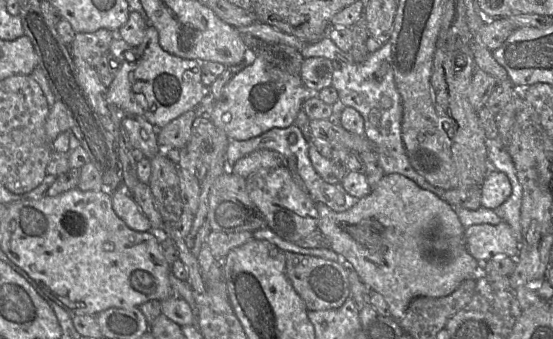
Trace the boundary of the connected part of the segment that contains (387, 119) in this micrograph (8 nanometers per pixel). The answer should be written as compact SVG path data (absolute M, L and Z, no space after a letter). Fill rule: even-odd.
M328 36L306 44L301 50L301 54L304 58L324 57L333 62L332 86L338 91L339 101L342 102L344 107L352 107L362 115L364 136L374 143L375 152L384 173L397 173L418 183L426 180L411 166L402 141L401 120L403 108L391 68L390 42L382 44L362 63L356 63L349 52L341 51ZM383 63L389 63L390 69L383 74L382 78L376 78L375 72Z

